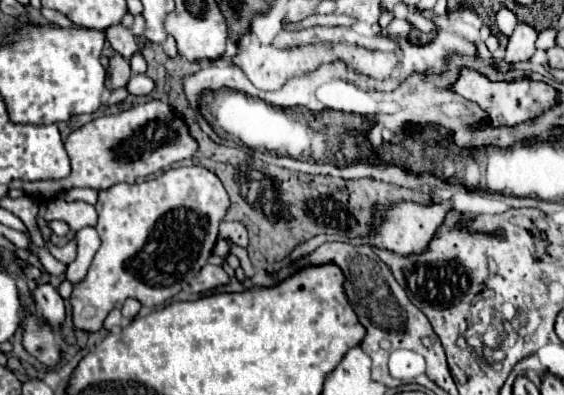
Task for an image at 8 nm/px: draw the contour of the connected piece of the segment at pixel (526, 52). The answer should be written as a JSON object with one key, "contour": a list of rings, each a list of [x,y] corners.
{"contour":[[[517,24],[517,28],[513,30],[507,50],[505,50],[505,62],[507,64],[517,64],[517,62],[525,62],[535,54],[535,40],[537,40],[537,32],[527,26],[527,24]]]}

